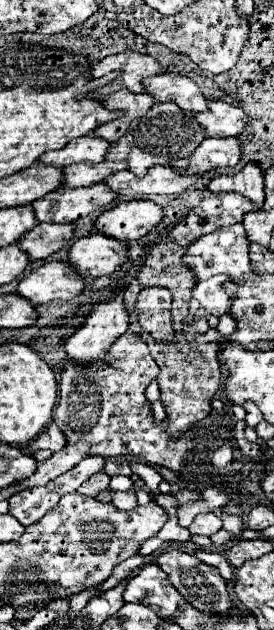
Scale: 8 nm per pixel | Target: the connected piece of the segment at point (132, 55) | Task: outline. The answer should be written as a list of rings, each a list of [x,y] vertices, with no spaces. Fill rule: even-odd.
[[[121,52],[121,54],[111,54],[111,56],[103,58],[101,62],[93,64],[89,78],[101,78],[115,70],[121,72],[119,80],[123,82],[123,88],[127,88],[131,92],[143,92],[145,90],[141,86],[143,78],[165,72],[157,64],[157,60],[153,60],[151,56],[145,56],[139,52]]]

